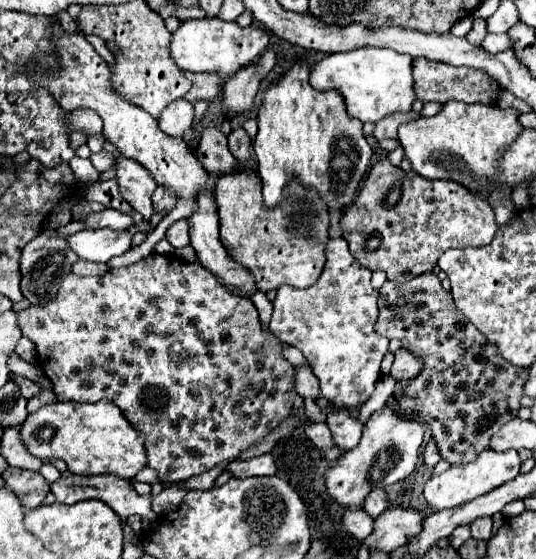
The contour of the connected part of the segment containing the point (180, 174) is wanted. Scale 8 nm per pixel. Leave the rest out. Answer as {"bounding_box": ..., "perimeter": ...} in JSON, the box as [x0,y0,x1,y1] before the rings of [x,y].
{"bounding_box":[27,18,209,268],"perimeter":[[[51,18],[51,28],[53,28],[57,70],[51,72],[51,70],[41,70],[39,66],[29,66],[29,70],[27,70],[29,78],[33,78],[39,86],[45,86],[55,96],[57,104],[65,112],[73,112],[79,108],[95,110],[103,118],[103,136],[111,144],[115,144],[117,150],[125,158],[133,158],[145,170],[149,170],[149,174],[153,176],[157,186],[163,186],[169,192],[177,194],[177,206],[157,224],[157,228],[151,234],[147,234],[143,244],[139,244],[139,246],[127,250],[125,254],[111,258],[107,262],[109,268],[127,266],[127,264],[133,264],[133,262],[149,256],[155,250],[157,242],[165,238],[165,232],[173,222],[177,222],[181,218],[191,218],[193,212],[197,212],[197,200],[199,200],[199,194],[205,192],[205,188],[207,188],[209,174],[203,168],[203,164],[197,160],[197,156],[191,152],[191,148],[185,144],[183,138],[167,136],[157,126],[157,120],[151,114],[129,104],[127,100],[123,100],[115,94],[115,90],[109,86],[107,62],[95,52],[95,48],[91,46],[91,42],[87,42],[87,38],[83,34],[79,34],[79,32],[65,34],[65,30],[61,28],[59,22],[55,22],[55,18]]]}

